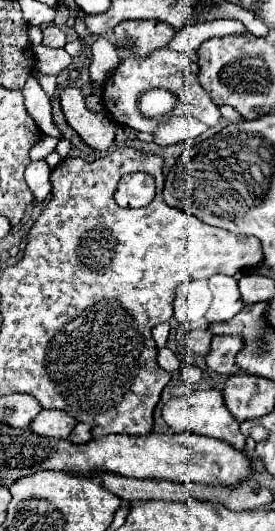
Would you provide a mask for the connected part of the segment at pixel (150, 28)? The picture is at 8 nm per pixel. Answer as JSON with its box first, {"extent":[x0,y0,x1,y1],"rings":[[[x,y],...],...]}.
{"extent":[115,20,175,56],"rings":[[[125,20],[115,28],[117,46],[129,48],[137,56],[147,56],[149,52],[167,46],[173,36],[175,30],[161,20]]]}

